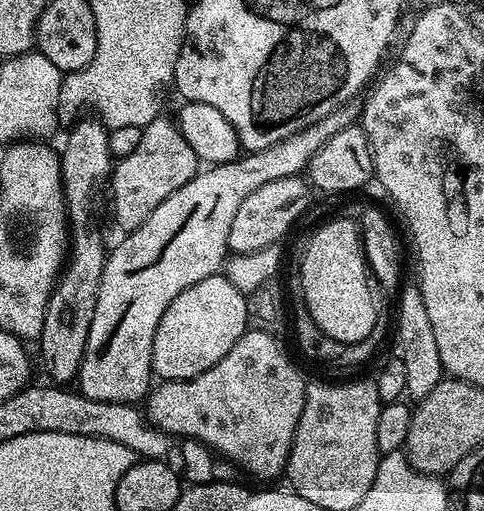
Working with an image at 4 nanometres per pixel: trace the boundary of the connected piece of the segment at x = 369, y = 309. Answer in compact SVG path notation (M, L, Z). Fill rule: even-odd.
M336 218L318 227L300 262L300 290L304 293L301 294L302 301L310 316L314 316L314 324L318 324L326 336L334 336L334 340L345 346L366 340L378 330L372 288L359 225L353 219L351 222L348 218Z

